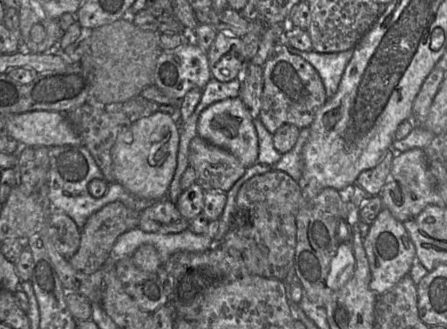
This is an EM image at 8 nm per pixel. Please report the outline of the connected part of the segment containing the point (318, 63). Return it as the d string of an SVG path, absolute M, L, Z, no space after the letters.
M288 44L286 46L291 54L302 57L315 68L323 82L327 98L331 98L337 92L343 72L354 49L335 53L318 53L301 51Z

